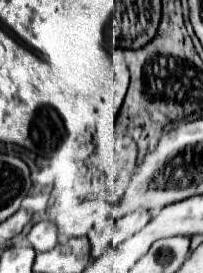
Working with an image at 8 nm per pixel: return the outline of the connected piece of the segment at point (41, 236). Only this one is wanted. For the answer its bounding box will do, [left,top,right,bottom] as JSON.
[28,221,58,251]

